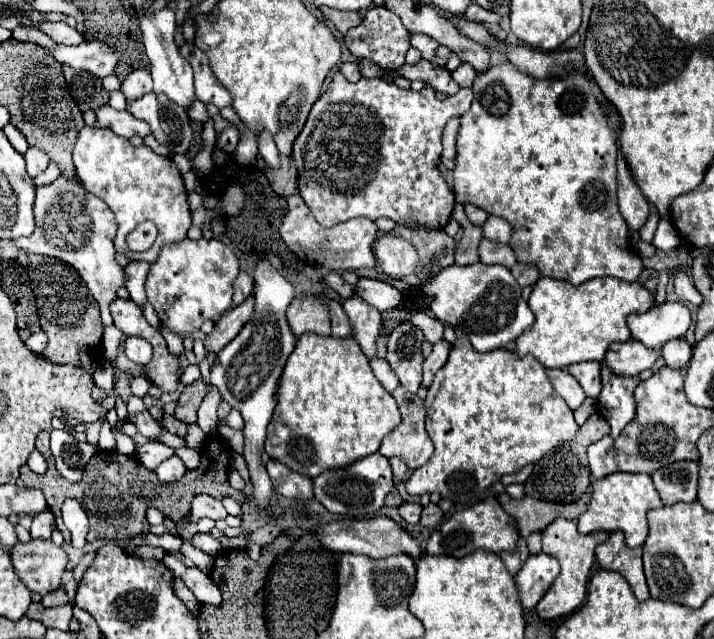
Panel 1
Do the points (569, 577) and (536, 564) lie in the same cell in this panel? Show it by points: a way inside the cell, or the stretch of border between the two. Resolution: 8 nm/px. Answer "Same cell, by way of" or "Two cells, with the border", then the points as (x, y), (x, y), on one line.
Two cells, with the border (535, 611), (537, 603), (551, 588), (551, 585), (556, 581), (560, 573), (559, 562), (554, 557), (542, 552)

